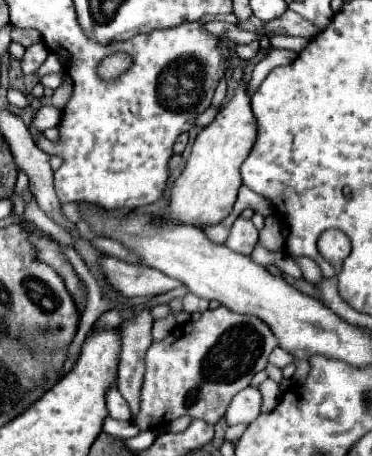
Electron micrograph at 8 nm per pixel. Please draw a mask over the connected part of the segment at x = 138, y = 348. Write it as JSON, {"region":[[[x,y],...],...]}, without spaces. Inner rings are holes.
{"region":[[[151,308],[137,312],[137,318],[131,318],[121,326],[121,364],[119,364],[119,392],[129,402],[133,416],[139,410],[139,390],[145,372],[145,352],[153,344],[151,338],[153,318]]]}

